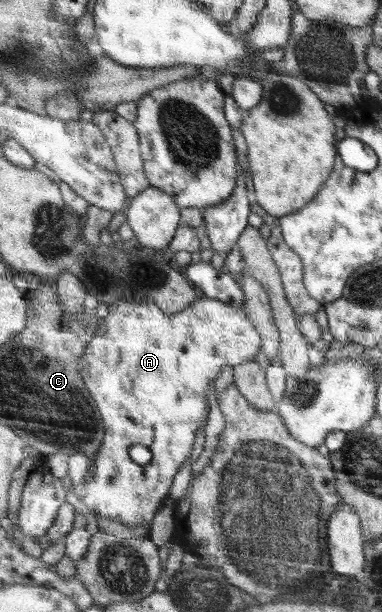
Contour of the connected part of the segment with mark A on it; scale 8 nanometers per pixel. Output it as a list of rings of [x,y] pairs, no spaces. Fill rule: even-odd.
[[[203,296],[196,300],[189,308],[184,308],[181,312],[173,314],[165,313],[157,304],[151,301],[142,301],[139,304],[135,302],[119,302],[111,304],[108,307],[108,315],[101,320],[98,325],[98,330],[95,332],[93,339],[90,341],[84,354],[81,356],[81,375],[85,379],[87,390],[91,394],[95,406],[99,409],[102,419],[106,423],[105,442],[99,448],[94,460],[90,460],[85,452],[77,452],[68,456],[68,474],[72,482],[72,491],[77,494],[78,498],[93,511],[96,515],[105,516],[111,520],[123,523],[128,527],[143,526],[150,524],[157,512],[157,508],[164,500],[168,499],[170,488],[173,484],[173,479],[181,464],[186,461],[193,449],[196,431],[205,428],[207,425],[207,416],[209,407],[207,406],[207,389],[209,382],[215,382],[221,369],[227,365],[234,367],[235,365],[244,364],[255,358],[261,350],[261,340],[259,332],[255,324],[249,319],[242,308],[237,308],[233,305],[225,304],[225,302],[217,299],[207,298]],[[134,444],[143,444],[152,452],[151,461],[145,466],[137,464],[129,457],[129,448]]]

